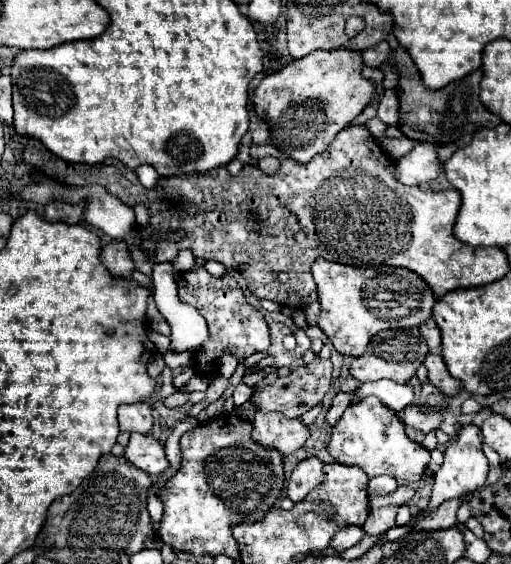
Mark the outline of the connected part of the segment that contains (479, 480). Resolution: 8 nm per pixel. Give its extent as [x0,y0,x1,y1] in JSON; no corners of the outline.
[428,426,488,510]

